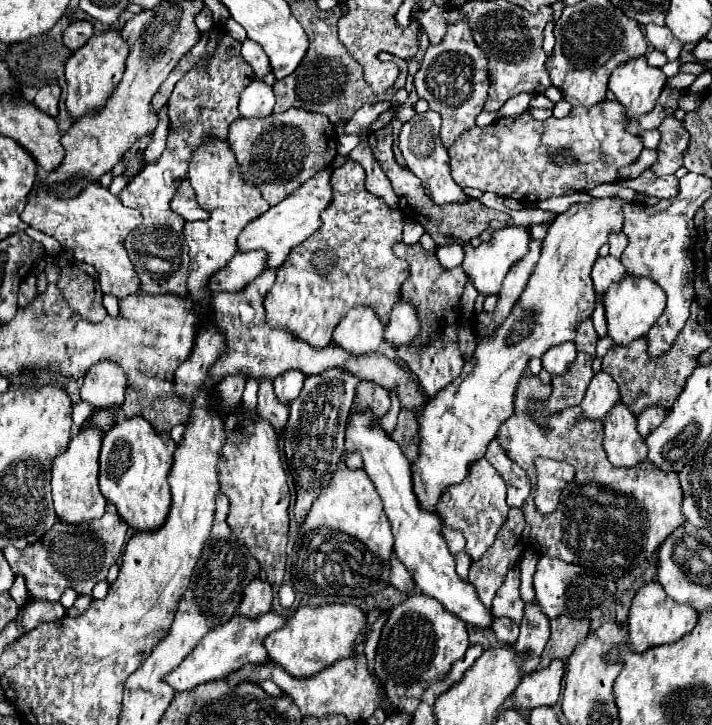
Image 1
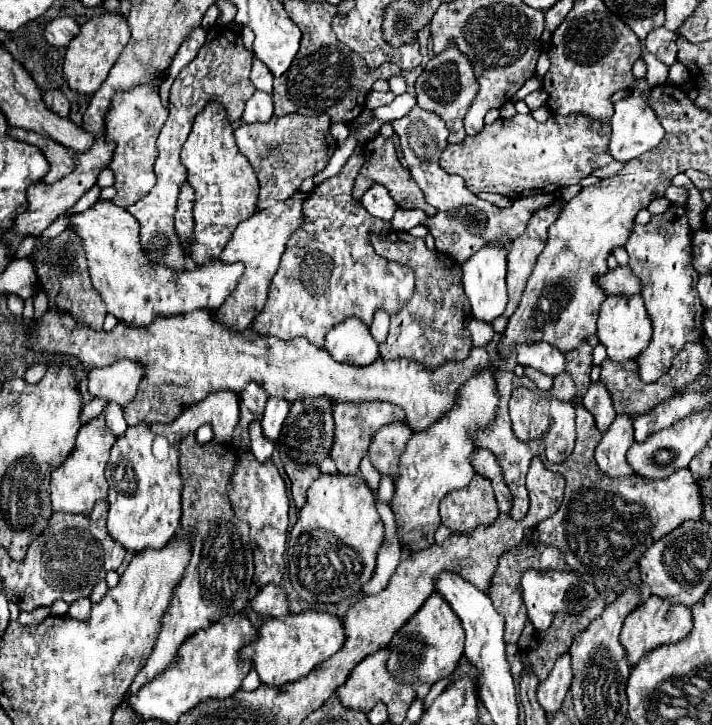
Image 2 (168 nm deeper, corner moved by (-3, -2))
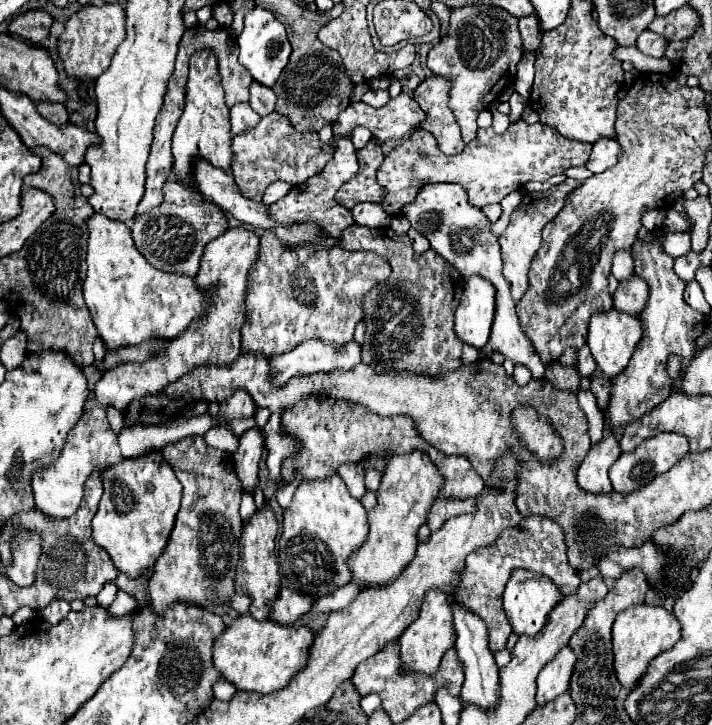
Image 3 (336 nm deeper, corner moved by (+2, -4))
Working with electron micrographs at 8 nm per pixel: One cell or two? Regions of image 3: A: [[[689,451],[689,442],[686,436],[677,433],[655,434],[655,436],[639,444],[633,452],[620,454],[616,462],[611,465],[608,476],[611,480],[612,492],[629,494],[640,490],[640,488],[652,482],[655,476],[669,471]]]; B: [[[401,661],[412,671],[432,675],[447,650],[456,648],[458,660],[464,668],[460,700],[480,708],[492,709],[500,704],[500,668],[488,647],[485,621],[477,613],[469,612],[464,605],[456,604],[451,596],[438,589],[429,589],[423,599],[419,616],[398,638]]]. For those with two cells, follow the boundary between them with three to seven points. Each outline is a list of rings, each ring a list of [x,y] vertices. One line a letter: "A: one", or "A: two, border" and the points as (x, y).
A: one
B: two, border (451, 600), (449, 606), (453, 617), (454, 646)

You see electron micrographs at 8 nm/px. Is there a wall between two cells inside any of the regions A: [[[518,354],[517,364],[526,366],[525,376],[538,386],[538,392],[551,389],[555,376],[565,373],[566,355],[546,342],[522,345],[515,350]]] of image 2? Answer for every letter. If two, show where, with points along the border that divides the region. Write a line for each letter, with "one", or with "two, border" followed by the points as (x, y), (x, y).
A: two, border (527, 367), (532, 367), (541, 373), (553, 377)

